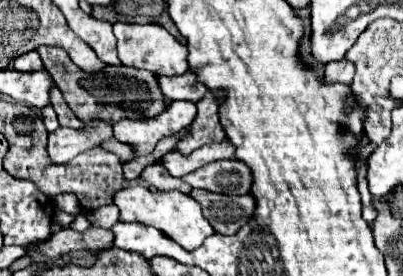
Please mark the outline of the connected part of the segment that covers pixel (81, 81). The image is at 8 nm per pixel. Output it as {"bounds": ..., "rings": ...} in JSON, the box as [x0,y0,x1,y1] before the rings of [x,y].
{"bounds":[39,46,165,124],"rings":[[[39,46],[43,66],[51,72],[57,88],[61,90],[67,106],[73,114],[83,122],[103,120],[107,124],[115,124],[117,120],[149,120],[165,110],[165,96],[157,84],[157,76],[145,70],[129,68],[129,66],[105,66],[101,72],[89,74],[73,64],[69,54],[57,46]]]}

